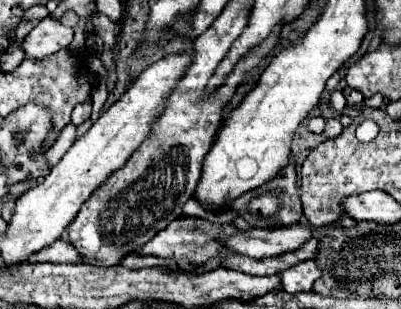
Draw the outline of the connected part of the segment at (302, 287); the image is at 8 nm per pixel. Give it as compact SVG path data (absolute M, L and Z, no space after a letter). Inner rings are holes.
M303 261L287 271L281 273L283 279L283 289L287 293L299 293L299 291L311 291L313 283L321 277L321 269L317 269L317 263L311 261Z

